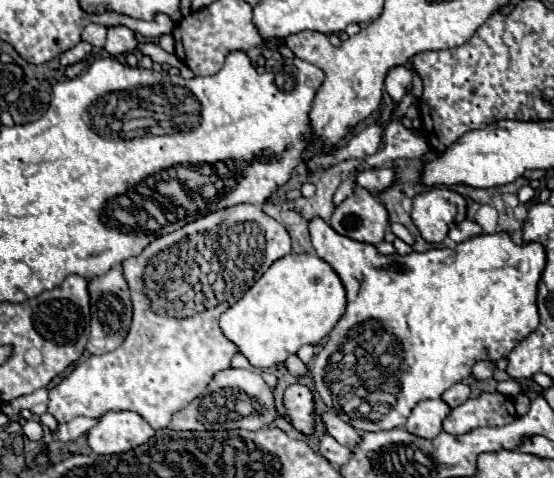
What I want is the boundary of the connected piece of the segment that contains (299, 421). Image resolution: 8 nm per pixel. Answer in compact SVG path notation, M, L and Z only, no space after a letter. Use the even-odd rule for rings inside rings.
M292 384L284 392L284 408L292 426L302 434L314 434L314 396L304 384Z

